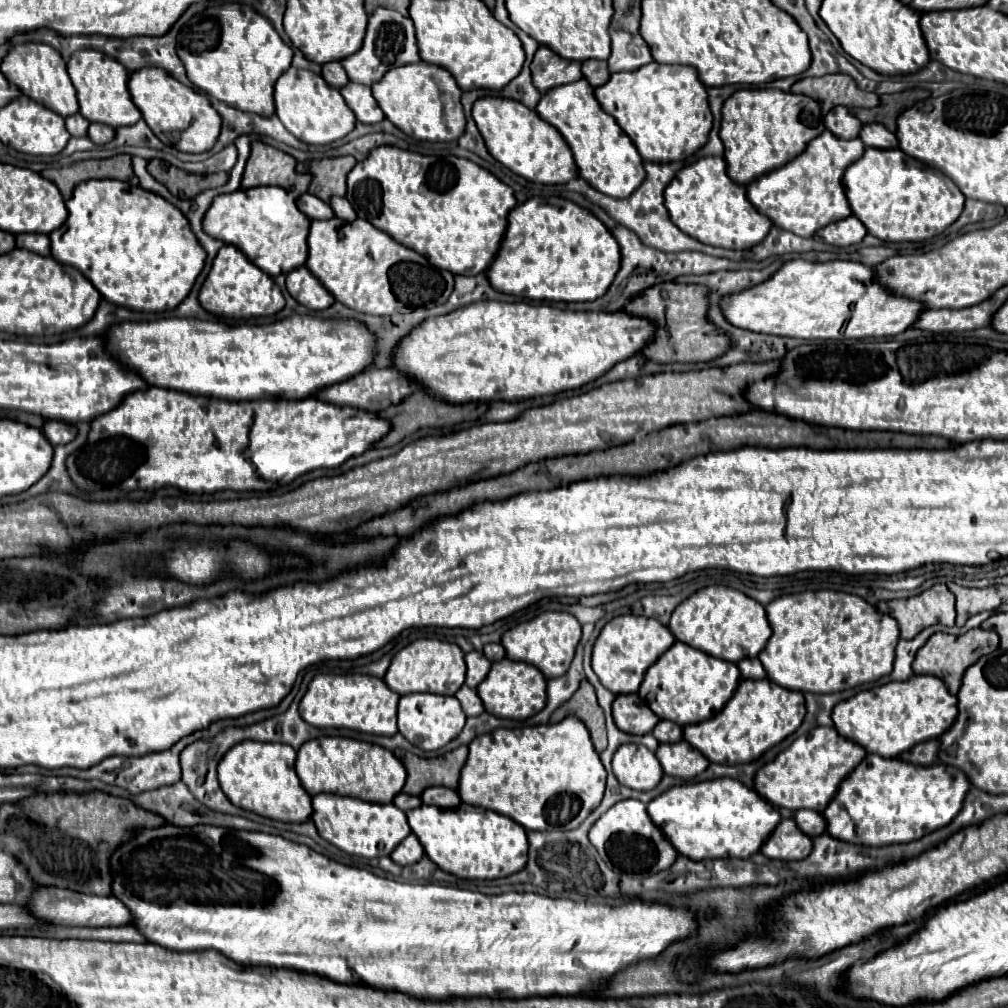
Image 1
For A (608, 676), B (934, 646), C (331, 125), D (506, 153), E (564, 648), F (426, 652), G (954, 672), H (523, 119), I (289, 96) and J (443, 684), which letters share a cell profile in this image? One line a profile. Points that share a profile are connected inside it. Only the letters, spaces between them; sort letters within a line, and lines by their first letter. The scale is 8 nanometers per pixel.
A
B G
C I
D H
E
F J

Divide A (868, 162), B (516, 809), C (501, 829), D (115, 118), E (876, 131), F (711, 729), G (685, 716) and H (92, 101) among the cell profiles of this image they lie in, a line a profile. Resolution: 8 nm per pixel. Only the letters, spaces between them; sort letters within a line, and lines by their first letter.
A
B
C
D H
E
F
G

